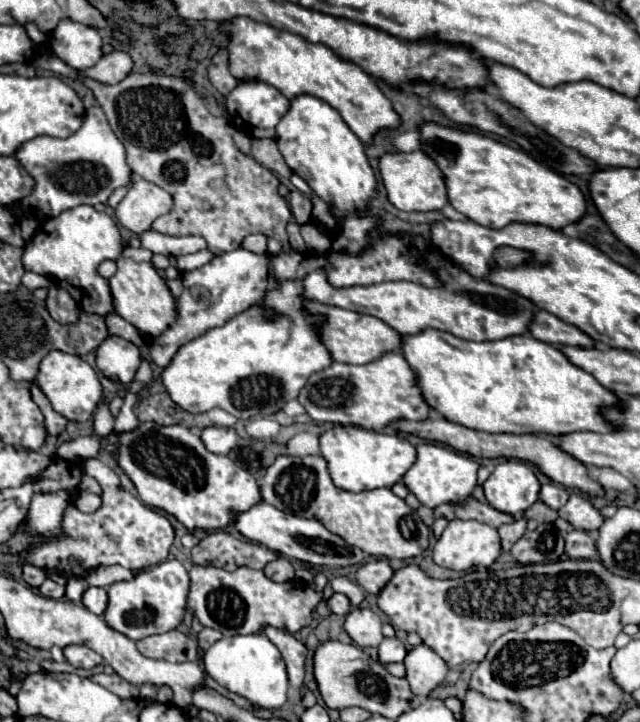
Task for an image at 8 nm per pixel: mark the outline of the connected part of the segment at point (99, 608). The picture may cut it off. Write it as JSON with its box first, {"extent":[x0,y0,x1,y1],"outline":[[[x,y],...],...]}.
{"extent":[83,588,109,616],"outline":[[[87,588],[87,592],[83,594],[83,604],[97,616],[105,614],[107,602],[109,602],[109,596],[107,596],[107,590],[103,588]]]}

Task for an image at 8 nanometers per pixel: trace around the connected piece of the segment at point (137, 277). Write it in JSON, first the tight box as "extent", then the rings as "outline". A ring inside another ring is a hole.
{"extent":[109,246,177,336],"outline":[[[127,246],[121,252],[121,256],[115,260],[117,272],[109,278],[109,286],[111,286],[115,312],[127,322],[131,322],[133,326],[137,326],[143,334],[159,336],[167,326],[173,324],[177,312],[175,312],[175,298],[171,296],[163,278],[153,268],[151,256],[153,254],[145,248]]]}

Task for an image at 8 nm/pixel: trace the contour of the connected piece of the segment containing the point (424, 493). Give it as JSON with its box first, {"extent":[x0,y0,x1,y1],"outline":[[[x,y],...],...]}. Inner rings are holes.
{"extent":[403,444,479,508],"outline":[[[419,444],[417,462],[407,470],[403,482],[423,506],[435,508],[445,502],[463,502],[467,496],[471,496],[473,488],[477,486],[477,470],[479,462],[475,462],[471,456],[439,444]]]}

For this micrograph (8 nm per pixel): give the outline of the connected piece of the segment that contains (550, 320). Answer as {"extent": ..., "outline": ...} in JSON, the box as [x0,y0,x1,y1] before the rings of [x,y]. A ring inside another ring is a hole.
{"extent":[529,310,593,348],"outline":[[[537,310],[533,314],[533,320],[529,324],[529,334],[541,342],[547,344],[567,344],[567,346],[583,346],[583,348],[591,348],[593,340],[581,332],[579,328],[565,324],[563,320],[559,320],[557,316],[545,312],[545,310]]]}

